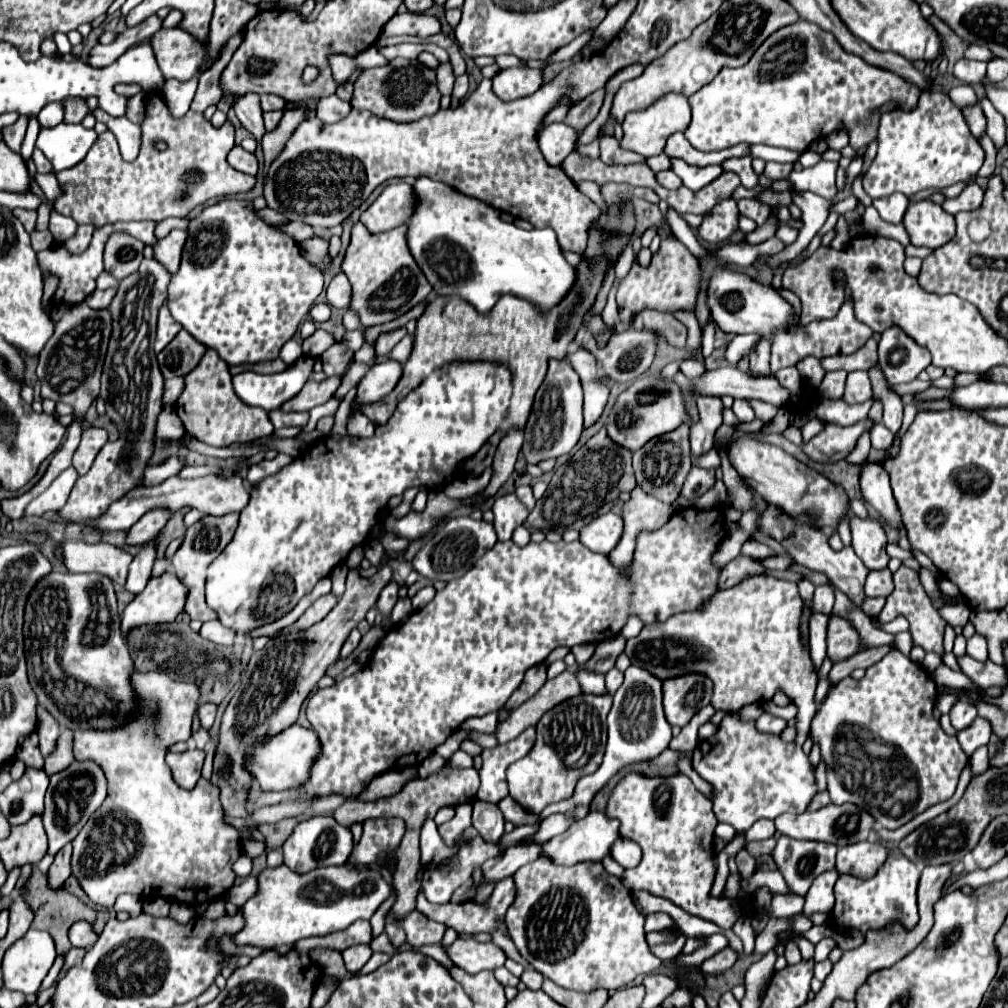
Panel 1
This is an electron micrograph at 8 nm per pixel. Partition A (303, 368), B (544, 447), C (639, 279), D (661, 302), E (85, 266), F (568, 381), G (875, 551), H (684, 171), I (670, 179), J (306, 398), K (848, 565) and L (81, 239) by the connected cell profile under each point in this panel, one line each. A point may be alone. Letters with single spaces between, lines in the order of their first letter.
A
B F
C D
E
G
H
I
J
K
L

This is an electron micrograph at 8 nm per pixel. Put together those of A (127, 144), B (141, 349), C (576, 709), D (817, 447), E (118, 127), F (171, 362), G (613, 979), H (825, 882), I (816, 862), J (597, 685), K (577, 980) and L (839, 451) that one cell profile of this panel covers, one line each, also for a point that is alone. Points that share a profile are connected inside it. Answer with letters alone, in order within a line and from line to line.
A E
B
C
D L
F
G K
H
I
J

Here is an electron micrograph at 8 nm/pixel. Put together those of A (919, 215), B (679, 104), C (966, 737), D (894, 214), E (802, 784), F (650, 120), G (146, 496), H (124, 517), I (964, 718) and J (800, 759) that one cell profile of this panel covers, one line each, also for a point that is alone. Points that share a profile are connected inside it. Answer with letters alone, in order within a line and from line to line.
A
B F
C
D
E J
G H
I

